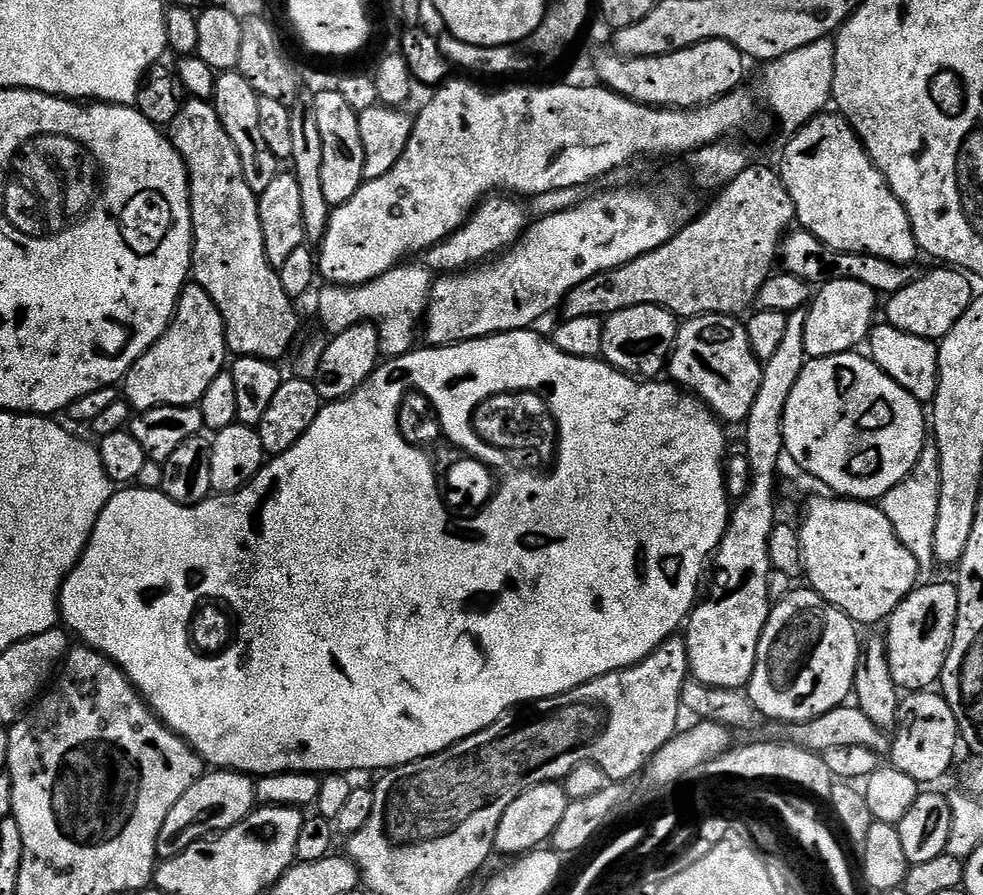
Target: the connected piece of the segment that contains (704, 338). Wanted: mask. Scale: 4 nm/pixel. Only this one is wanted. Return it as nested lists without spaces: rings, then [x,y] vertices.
[[[694,316],[680,324],[680,332],[676,335],[676,348],[672,351],[670,361],[671,379],[679,387],[700,397],[725,425],[743,425],[754,406],[754,398],[758,398],[758,390],[762,386],[764,373],[762,362],[754,354],[750,346],[750,334],[747,327],[734,316]]]

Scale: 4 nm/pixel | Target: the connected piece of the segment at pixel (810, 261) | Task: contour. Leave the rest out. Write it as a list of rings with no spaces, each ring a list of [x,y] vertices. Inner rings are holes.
[[[803,230],[789,231],[782,245],[782,264],[791,276],[802,278],[809,286],[819,286],[830,282],[862,282],[870,286],[881,297],[887,298],[902,290],[910,281],[915,280],[918,272],[915,267],[895,264],[886,258],[857,252],[839,252],[814,234]]]

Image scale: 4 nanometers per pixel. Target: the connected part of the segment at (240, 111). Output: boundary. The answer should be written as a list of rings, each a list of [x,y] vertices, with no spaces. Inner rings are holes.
[[[239,70],[221,72],[216,77],[214,95],[210,101],[216,108],[222,126],[226,126],[226,134],[230,134],[230,142],[234,142],[234,150],[238,150],[238,158],[242,158],[242,174],[246,178],[246,186],[257,194],[265,192],[270,182],[282,171],[281,161],[270,154],[270,146],[266,146],[266,137],[262,135],[262,117],[258,115],[258,102],[261,96],[242,78]]]

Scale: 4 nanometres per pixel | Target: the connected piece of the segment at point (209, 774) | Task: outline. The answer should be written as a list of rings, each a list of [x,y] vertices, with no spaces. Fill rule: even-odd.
[[[227,770],[205,771],[200,780],[194,782],[194,786],[190,786],[190,790],[186,790],[178,802],[174,802],[174,810],[166,814],[166,822],[162,822],[162,830],[158,834],[156,855],[161,861],[174,858],[191,844],[241,824],[256,807],[256,780],[253,777]]]

